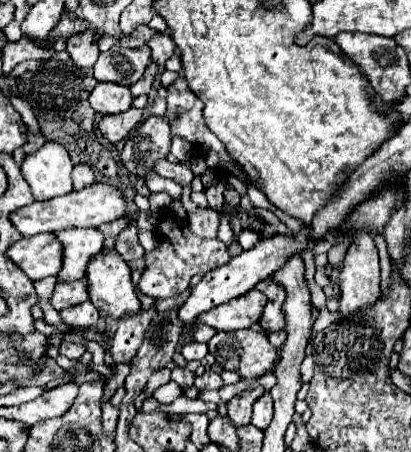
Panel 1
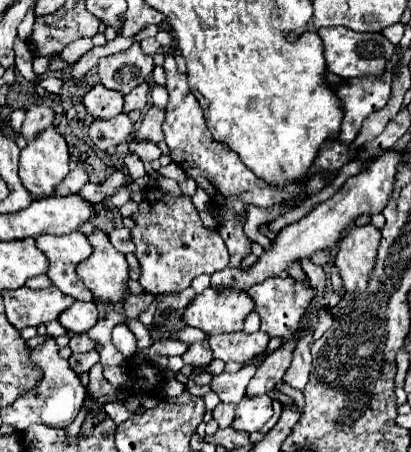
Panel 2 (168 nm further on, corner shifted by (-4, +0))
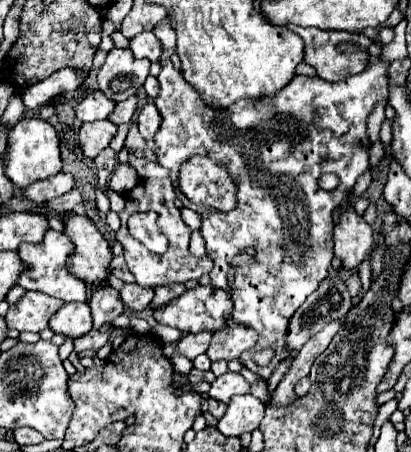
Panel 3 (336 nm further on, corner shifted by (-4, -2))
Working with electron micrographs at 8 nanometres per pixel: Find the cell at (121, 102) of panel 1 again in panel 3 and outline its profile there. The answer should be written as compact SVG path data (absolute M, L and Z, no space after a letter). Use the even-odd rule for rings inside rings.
M94 90L76 106L76 118L80 122L106 120L112 114L114 106L116 106L116 102L108 100L100 90Z

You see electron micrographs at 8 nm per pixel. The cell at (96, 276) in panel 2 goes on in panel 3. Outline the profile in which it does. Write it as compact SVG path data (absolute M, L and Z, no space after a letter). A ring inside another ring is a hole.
M76 214L64 220L64 224L66 236L76 246L76 252L68 258L66 268L92 288L102 286L108 280L110 262L114 258L110 244L104 240L88 216Z

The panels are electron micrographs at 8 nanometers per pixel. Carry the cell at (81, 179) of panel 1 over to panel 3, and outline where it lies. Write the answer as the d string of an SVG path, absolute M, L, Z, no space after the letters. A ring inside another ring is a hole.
M58 172L52 178L38 180L36 184L28 186L24 190L24 198L34 200L34 202L46 202L46 200L52 200L52 198L58 198L58 196L70 192L72 188L74 188L74 176Z

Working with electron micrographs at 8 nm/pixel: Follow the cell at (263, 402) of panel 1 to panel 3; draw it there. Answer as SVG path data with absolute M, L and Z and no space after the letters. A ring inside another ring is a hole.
M252 394L232 396L224 418L218 422L218 430L224 436L240 436L244 432L252 432L260 426L264 418L266 404L256 400Z

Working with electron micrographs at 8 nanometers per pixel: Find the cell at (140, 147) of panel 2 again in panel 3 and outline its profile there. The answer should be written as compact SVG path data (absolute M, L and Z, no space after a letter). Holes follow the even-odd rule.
M132 124L130 132L126 136L126 146L128 146L128 150L144 150L146 148L146 140L140 136L136 124Z

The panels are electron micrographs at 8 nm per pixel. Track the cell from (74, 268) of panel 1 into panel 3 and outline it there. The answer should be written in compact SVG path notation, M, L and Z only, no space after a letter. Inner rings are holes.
M48 230L44 240L40 244L20 244L20 258L24 262L24 270L20 274L18 284L26 290L38 290L48 296L60 298L64 302L86 302L88 300L88 288L82 280L72 276L66 268L68 256L74 252L72 240L68 240L66 234L60 234L56 230Z

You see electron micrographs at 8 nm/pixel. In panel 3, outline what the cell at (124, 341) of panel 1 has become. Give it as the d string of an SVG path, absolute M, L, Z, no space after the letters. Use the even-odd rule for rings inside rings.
M124 284L124 288L120 290L120 296L124 300L124 306L132 312L142 312L144 308L148 308L148 304L154 298L154 290L146 290L140 288L138 284Z

